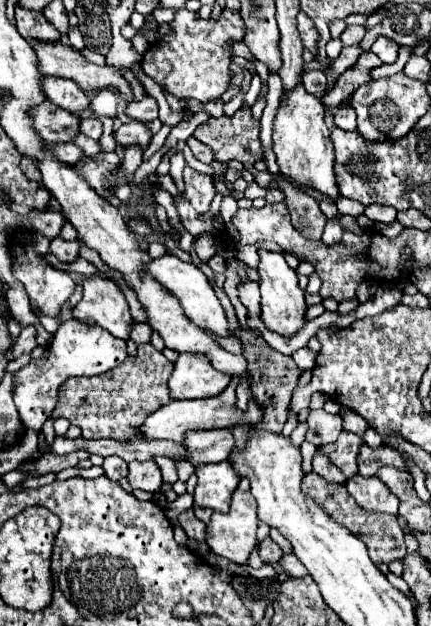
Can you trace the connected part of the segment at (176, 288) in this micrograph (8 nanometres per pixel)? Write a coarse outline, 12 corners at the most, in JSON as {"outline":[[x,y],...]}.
{"outline":[[176,255],[146,265],[182,303],[186,315],[218,337],[230,337],[206,275]]}

